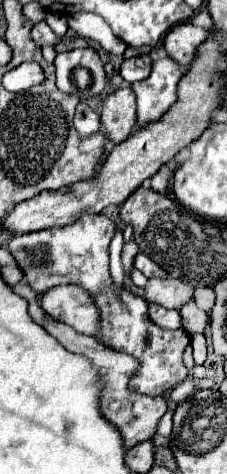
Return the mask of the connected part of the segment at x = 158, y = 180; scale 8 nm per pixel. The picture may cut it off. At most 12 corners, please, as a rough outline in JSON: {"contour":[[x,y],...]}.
{"contour":[[175,160],[151,178],[151,188],[165,194],[169,178],[177,170]]}

